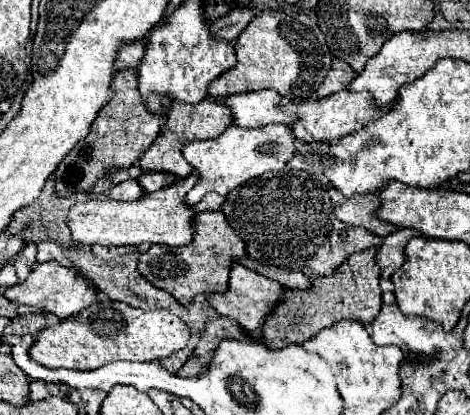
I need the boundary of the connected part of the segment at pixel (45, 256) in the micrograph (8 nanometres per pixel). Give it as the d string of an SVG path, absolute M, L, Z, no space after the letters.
M52 241L36 243L36 247L38 247L38 255L36 255L36 261L38 261L38 263L46 263L46 261L50 261L50 259L62 263L62 259L66 259L64 253L62 253L62 247L56 245L56 243L52 243Z

